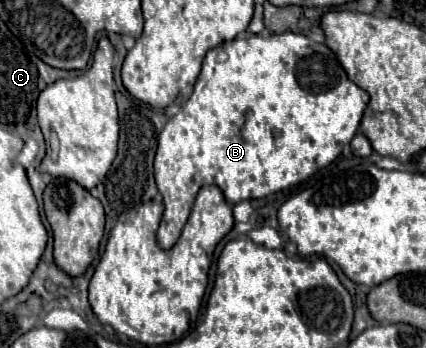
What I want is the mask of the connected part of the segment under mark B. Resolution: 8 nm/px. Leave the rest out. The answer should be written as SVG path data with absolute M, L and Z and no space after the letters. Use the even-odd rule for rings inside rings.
M286 31L286 33L280 33L280 35L270 35L270 37L262 37L262 35L250 35L250 37L244 37L244 39L234 39L230 43L224 43L220 47L214 47L206 53L204 57L204 63L202 63L202 73L194 85L194 93L190 95L190 99L184 103L184 107L180 109L180 113L176 113L164 127L164 131L160 133L158 137L158 151L156 151L156 159L154 159L154 177L156 177L156 185L158 185L158 191L162 193L164 197L164 215L162 215L162 221L160 221L160 227L158 227L158 245L162 249L170 249L176 239L180 237L182 233L182 227L190 215L190 209L192 209L192 203L194 203L194 197L198 193L198 189L202 185L218 185L220 191L224 193L226 201L228 203L240 203L240 201L246 201L246 199L260 199L260 197L266 197L266 195L272 195L276 191L282 191L286 187L292 187L292 185L298 185L302 181L306 181L308 177L312 177L316 171L320 171L322 167L330 165L340 153L342 149L352 141L352 137L356 135L356 129L360 125L360 119L362 119L362 113L368 105L368 93L364 89L360 89L356 83L352 83L342 65L338 63L336 55L324 45L324 43L316 43L312 39L308 39L306 35L298 35L298 33L292 33L292 31ZM274 129L280 129L282 135L280 137L274 137L272 131Z

